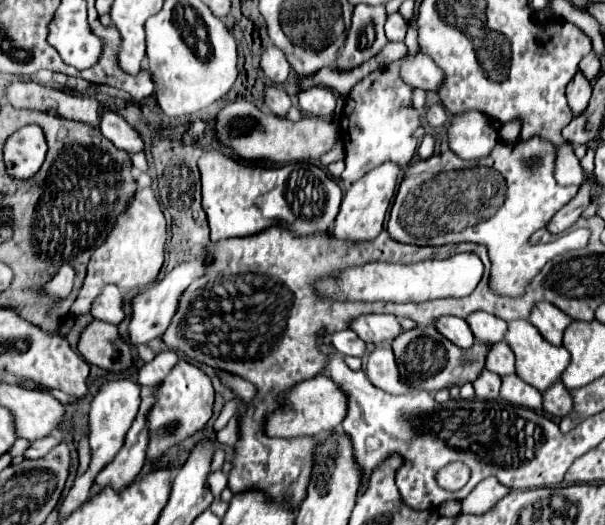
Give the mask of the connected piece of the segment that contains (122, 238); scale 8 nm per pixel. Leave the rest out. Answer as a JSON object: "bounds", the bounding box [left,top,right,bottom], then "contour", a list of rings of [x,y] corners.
{"bounds":[71,189,167,317],"contour":[[[153,189],[135,191],[127,209],[119,213],[113,229],[107,235],[107,241],[91,255],[87,263],[85,281],[71,305],[71,315],[75,317],[81,313],[89,313],[91,301],[95,299],[99,289],[103,289],[103,285],[113,283],[121,289],[135,289],[153,283],[163,265],[165,239],[167,239],[165,217],[161,213],[157,195],[153,193]]]}

